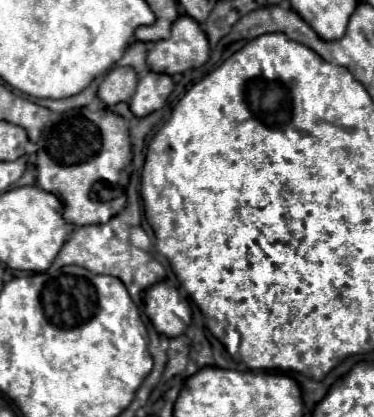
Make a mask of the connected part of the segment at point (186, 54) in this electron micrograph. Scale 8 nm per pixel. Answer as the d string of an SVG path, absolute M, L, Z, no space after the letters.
M179 16L173 24L171 36L159 40L147 54L147 64L153 72L179 74L189 68L199 68L209 58L209 42L205 32L193 18Z

